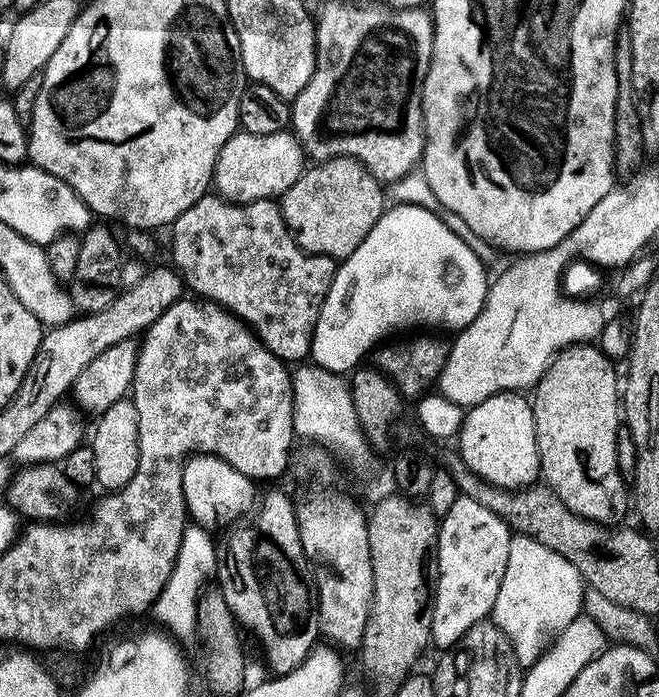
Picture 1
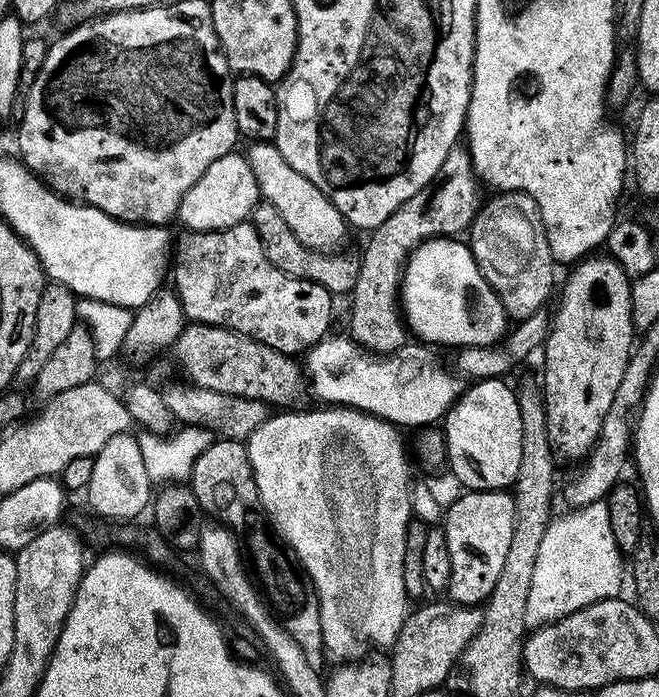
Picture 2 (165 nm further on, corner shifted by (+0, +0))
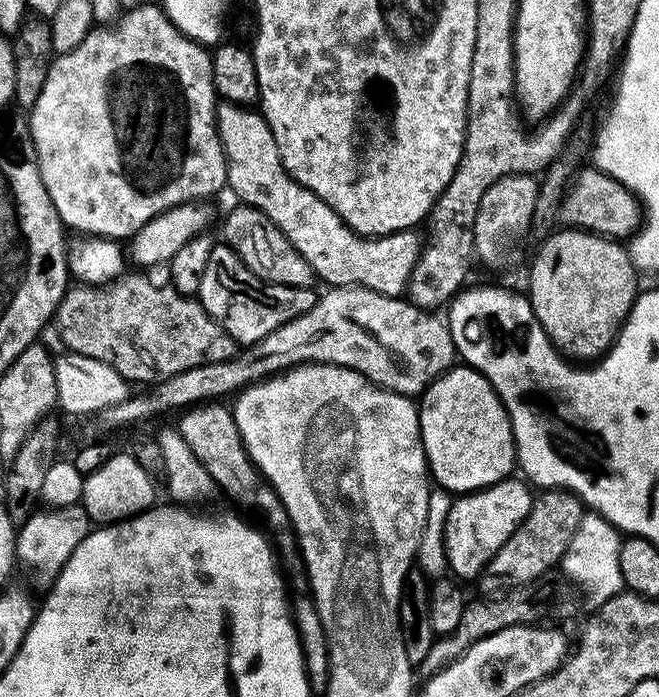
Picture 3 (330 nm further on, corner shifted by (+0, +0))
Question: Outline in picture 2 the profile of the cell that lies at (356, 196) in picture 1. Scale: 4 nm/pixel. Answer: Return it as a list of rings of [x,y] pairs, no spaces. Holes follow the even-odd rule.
[[[261,199],[256,205],[250,222],[274,266],[294,278],[302,278],[310,282],[318,282],[318,286],[326,286],[334,294],[351,293],[352,287],[358,282],[358,270],[360,261],[354,255],[339,256],[339,251],[317,252],[315,248],[307,248],[298,240],[295,234],[290,230],[290,226],[282,220],[282,214],[278,212],[269,200]]]

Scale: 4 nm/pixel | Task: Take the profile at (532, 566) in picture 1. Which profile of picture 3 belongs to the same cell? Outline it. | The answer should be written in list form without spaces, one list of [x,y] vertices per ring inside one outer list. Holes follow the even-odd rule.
[[[585,513],[561,560],[563,575],[581,592],[583,605],[590,610],[601,608],[625,589],[618,561],[621,539],[619,531],[599,513]]]

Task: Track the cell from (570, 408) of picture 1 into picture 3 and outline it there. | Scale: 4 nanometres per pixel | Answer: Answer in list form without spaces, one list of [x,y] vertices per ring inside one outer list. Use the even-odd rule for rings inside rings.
[[[567,226],[556,230],[552,235],[542,241],[539,241],[540,249],[536,252],[536,257],[532,260],[532,269],[528,272],[528,289],[526,295],[532,304],[532,313],[538,318],[538,322],[542,326],[542,330],[552,339],[552,345],[565,357],[571,358],[576,362],[592,362],[604,355],[608,351],[609,346],[616,341],[616,336],[620,333],[620,327],[624,324],[624,320],[630,314],[632,303],[636,301],[638,295],[638,287],[636,288],[636,276],[638,277],[638,269],[632,265],[632,259],[628,253],[627,247],[619,239],[610,236],[600,236],[597,232],[586,232],[583,228],[570,228]]]

